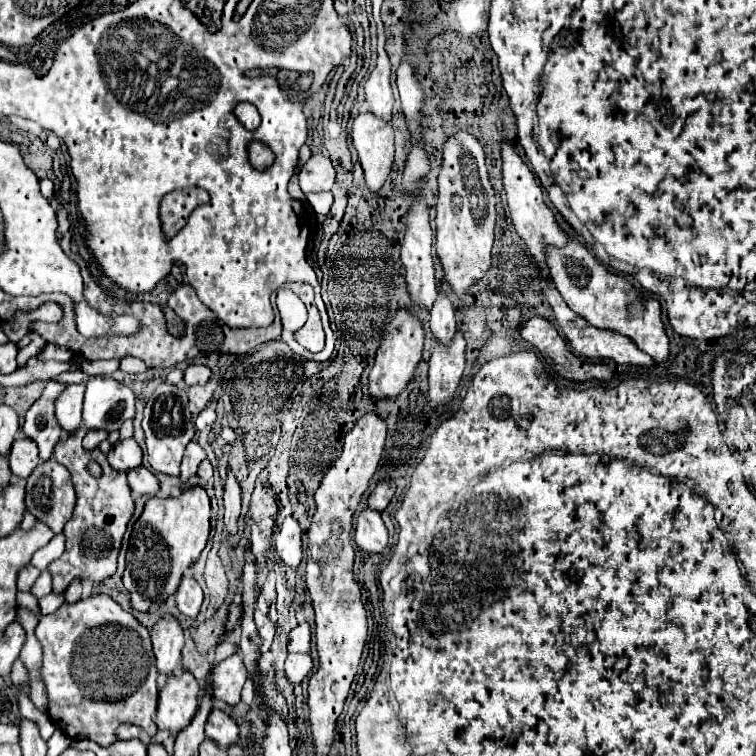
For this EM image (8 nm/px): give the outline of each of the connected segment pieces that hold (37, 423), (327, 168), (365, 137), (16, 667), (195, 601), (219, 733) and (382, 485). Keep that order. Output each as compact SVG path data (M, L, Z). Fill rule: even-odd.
M49 382L41 394L41 398L27 410L23 432L27 438L35 440L39 446L41 460L49 460L53 456L53 446L57 444L63 428L57 424L53 416L53 400L57 392L61 392L63 384Z
M315 152L299 172L299 186L303 192L321 192L331 190L335 182L335 168L327 156Z
M365 112L351 126L353 146L363 166L365 184L371 192L379 192L393 166L393 128L389 122Z
M17 660L17 662L13 664L11 680L13 680L13 684L21 684L21 682L23 682L23 686L27 686L27 670L25 670L25 666L21 664L21 660Z
M185 574L179 588L177 588L177 594L175 594L175 600L177 600L177 608L181 614L185 614L185 618L189 620L195 620L197 618L197 612L203 604L203 590L201 586L197 584L197 580L191 576L191 574Z
M213 708L207 718L205 734L207 734L207 738L215 740L225 750L227 746L231 746L233 742L239 740L239 726L227 712Z
M385 478L385 480L381 480L377 486L375 486L375 490L369 494L369 500L367 500L367 504L369 504L369 508L375 508L375 510L385 510L387 508L387 504L389 504L389 500L391 500L391 496L393 496L393 486L391 486L391 480L389 478Z

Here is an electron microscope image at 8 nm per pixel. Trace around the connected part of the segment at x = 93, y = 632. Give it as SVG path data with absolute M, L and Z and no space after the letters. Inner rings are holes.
M93 594L75 604L63 604L53 614L41 616L35 634L43 646L41 678L47 686L49 718L71 740L87 738L107 746L115 740L115 730L121 722L137 724L149 736L157 732L157 724L153 722L157 708L157 668L153 664L149 630L131 612L125 612L107 594Z

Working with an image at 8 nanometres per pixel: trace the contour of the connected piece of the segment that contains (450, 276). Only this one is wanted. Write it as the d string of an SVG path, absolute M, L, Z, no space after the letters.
M459 130L443 144L439 202L435 216L435 250L447 282L463 298L467 288L485 276L491 264L495 228L495 194L487 176L485 152L469 130Z

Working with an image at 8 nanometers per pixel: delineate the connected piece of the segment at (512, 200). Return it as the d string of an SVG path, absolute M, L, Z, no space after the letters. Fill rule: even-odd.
M509 140L501 142L501 160L503 160L503 188L505 188L505 194L507 194L507 204L509 204L509 210L511 210L513 226L515 226L517 234L529 246L529 252L533 254L533 258L543 268L543 274L549 276L549 268L545 264L545 252L543 250L545 250L547 244L565 244L567 238L565 238L563 230L559 228L559 224L555 222L553 212L543 202L543 192L541 192L539 184L535 182L533 172L521 160L521 156L517 154L515 146Z

